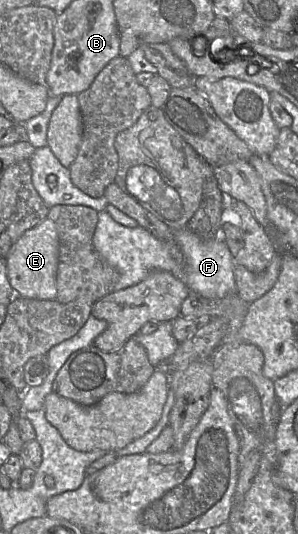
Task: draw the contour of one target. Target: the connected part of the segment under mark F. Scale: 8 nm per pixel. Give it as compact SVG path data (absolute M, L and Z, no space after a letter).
M102 210L93 237L96 252L119 273L113 291L133 286L156 271L167 271L183 281L192 293L207 300L218 300L237 293L234 276L235 260L222 237L208 240L200 238L190 229L174 232L175 250L171 244L161 241L141 226L126 227L117 223L111 215Z

